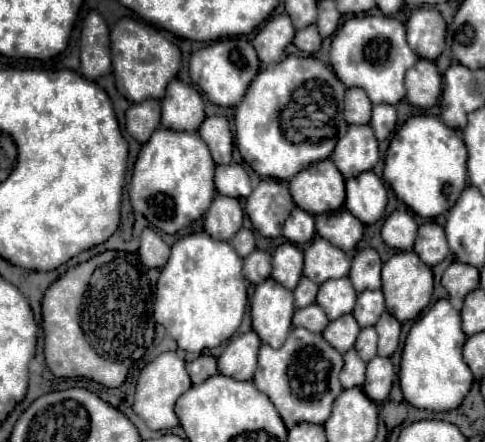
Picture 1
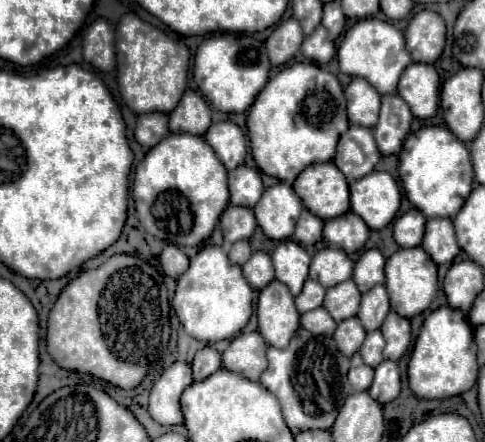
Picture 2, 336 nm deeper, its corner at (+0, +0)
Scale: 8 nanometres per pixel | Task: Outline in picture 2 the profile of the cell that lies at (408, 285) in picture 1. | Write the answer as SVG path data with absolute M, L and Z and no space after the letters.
M415 246L409 250L405 248L397 250L385 264L385 278L387 278L387 292L391 298L391 310L395 310L405 318L413 318L425 312L439 290L437 264L429 258L429 254L425 254L421 246Z

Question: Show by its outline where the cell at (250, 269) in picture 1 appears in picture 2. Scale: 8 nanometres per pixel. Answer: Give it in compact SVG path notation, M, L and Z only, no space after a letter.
M253 252L249 262L243 266L243 276L255 290L263 290L275 278L271 256L267 252Z

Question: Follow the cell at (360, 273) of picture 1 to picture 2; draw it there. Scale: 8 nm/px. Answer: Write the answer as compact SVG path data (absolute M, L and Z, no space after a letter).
M365 250L361 254L361 258L355 264L355 272L353 272L353 282L357 284L357 288L361 292L371 290L375 284L383 284L385 282L385 258L379 250Z

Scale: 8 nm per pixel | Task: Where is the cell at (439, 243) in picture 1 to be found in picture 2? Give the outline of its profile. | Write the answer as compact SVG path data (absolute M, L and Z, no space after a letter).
M427 218L427 230L421 246L433 258L433 262L453 262L461 248L457 246L451 218Z

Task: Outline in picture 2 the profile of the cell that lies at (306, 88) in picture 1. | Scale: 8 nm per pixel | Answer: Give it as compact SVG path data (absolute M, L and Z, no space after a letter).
M303 62L273 76L247 112L247 136L255 164L265 174L289 184L305 166L333 160L339 136L347 128L345 96L339 80L319 66Z

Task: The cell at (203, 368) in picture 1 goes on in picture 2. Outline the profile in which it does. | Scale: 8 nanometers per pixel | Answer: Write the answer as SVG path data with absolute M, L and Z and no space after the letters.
M205 346L205 348L201 348L195 354L195 360L193 360L193 380L201 382L207 376L211 376L213 372L217 372L219 368L221 368L221 354L215 348Z

